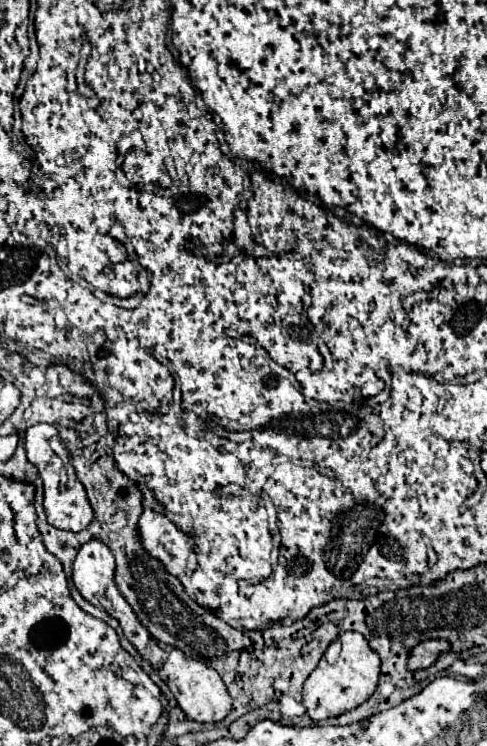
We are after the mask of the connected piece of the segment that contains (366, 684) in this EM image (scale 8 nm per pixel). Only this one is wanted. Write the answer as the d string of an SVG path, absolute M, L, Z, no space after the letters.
M350 631L350 646L344 647L342 646L342 652L340 652L341 643L338 639L334 640L326 650L326 658L330 664L326 662L326 658L322 658L316 670L304 682L304 706L306 706L306 714L314 722L334 718L348 710L358 708L376 690L378 676L380 676L380 658L372 652L368 641L362 634Z

